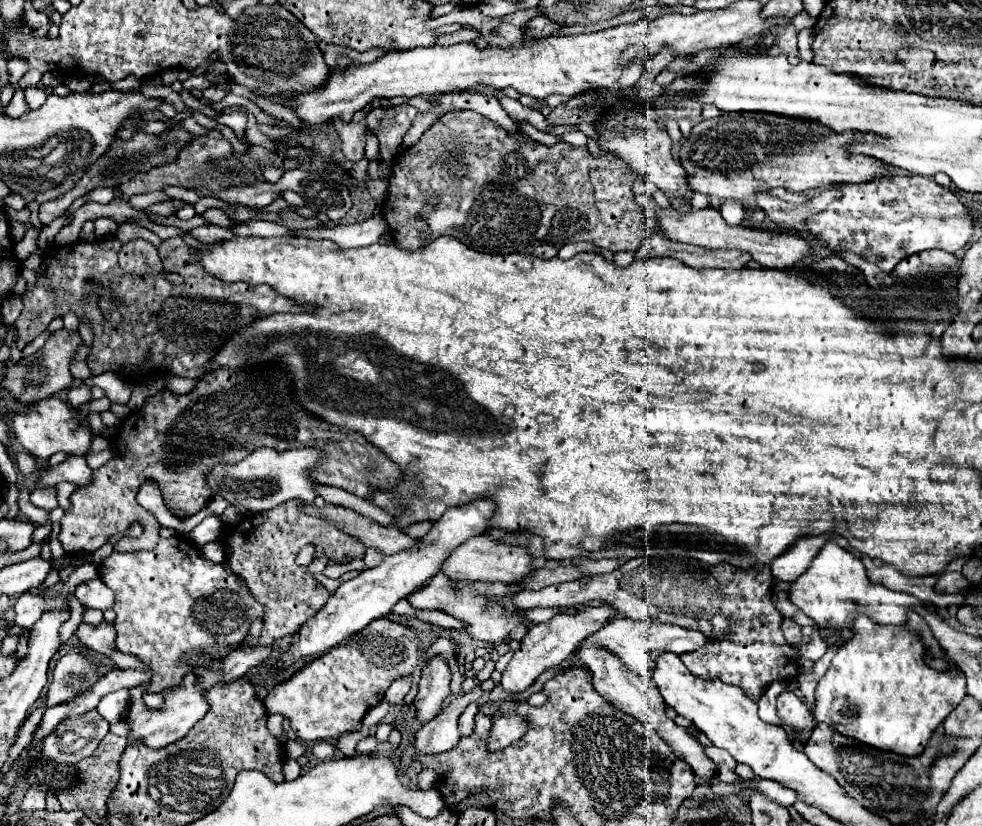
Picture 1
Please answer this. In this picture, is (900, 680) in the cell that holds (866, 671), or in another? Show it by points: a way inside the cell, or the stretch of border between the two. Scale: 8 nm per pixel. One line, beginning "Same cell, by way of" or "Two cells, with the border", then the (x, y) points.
Same cell, by way of (883, 676)

